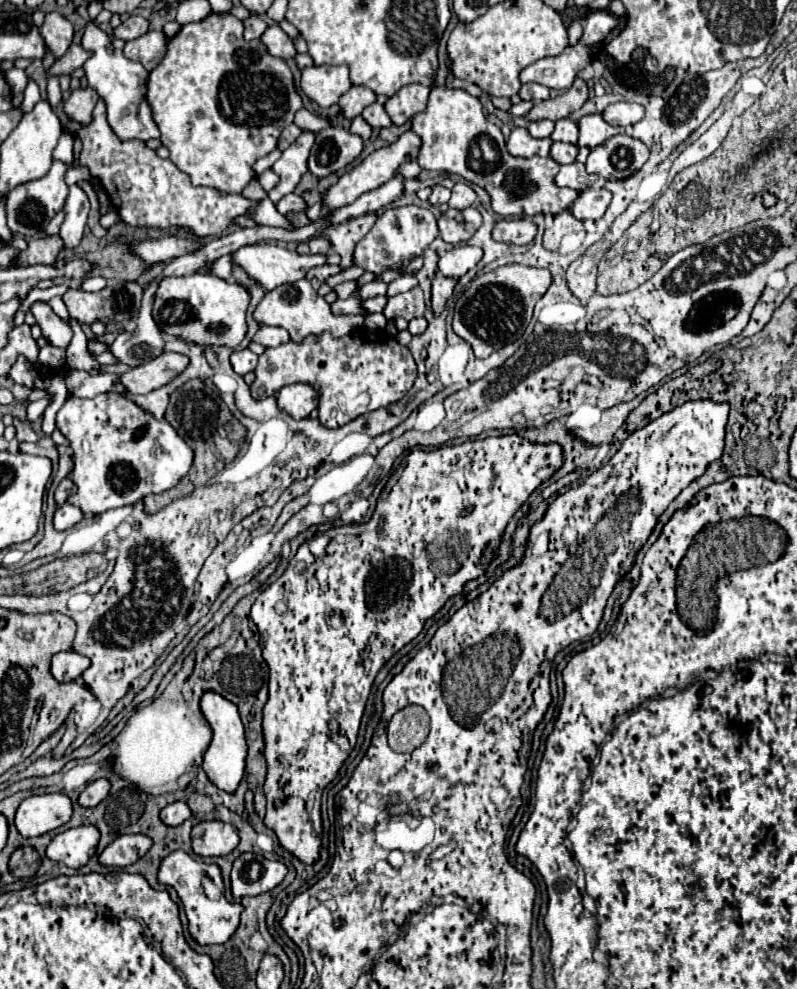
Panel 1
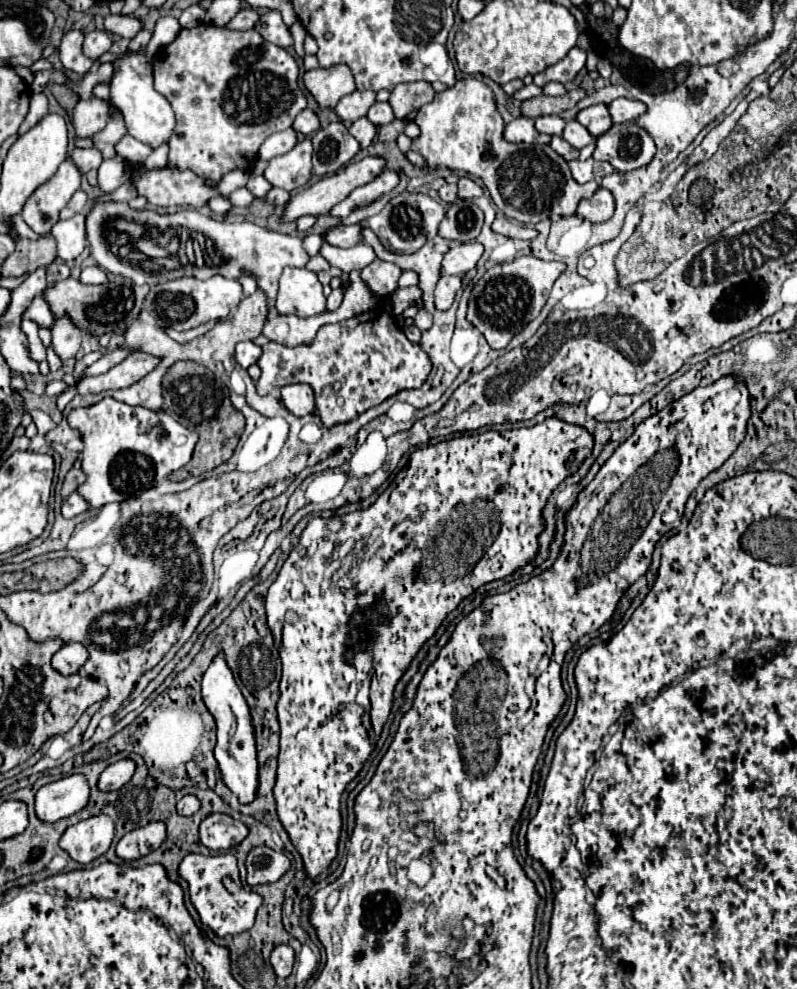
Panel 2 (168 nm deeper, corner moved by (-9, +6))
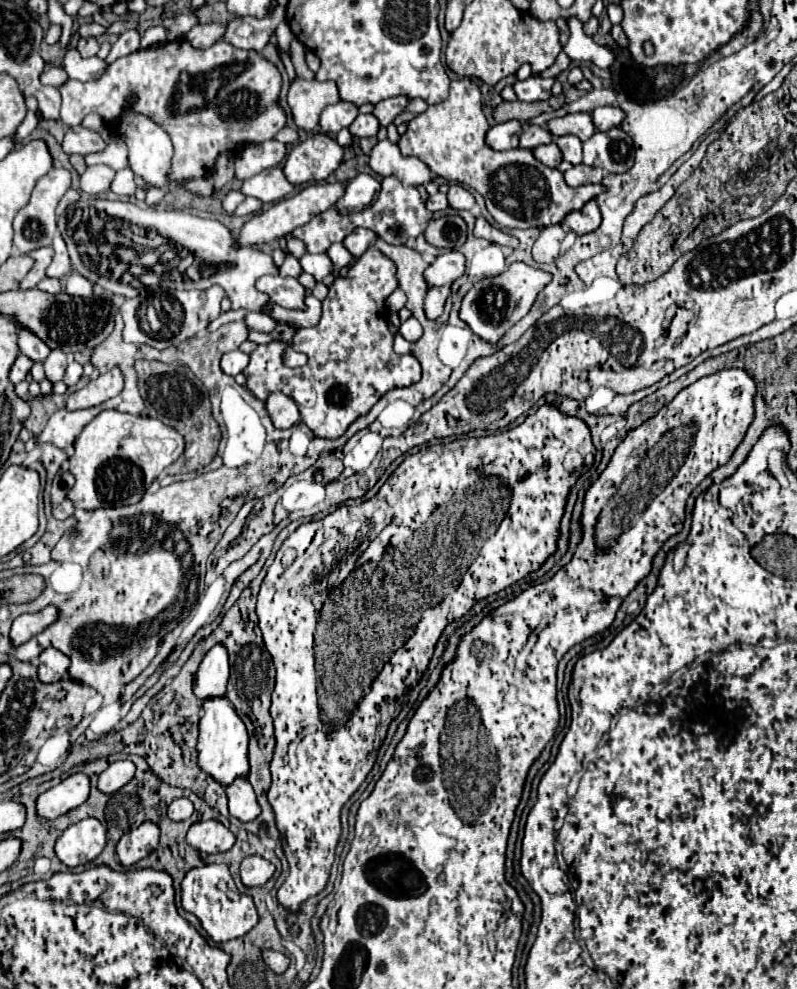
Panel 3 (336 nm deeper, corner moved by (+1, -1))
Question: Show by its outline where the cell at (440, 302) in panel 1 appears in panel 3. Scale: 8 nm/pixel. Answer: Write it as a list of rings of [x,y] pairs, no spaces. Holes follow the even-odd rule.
[[[431,287],[425,297],[425,315],[429,319],[437,319],[443,313],[443,305],[449,297],[449,287]]]

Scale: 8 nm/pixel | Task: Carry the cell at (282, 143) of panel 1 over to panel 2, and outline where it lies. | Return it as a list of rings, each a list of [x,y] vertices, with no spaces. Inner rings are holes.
[[[287,128],[283,132],[275,132],[259,148],[259,158],[261,160],[271,160],[273,156],[287,154],[295,144],[297,144],[297,132],[293,128]]]

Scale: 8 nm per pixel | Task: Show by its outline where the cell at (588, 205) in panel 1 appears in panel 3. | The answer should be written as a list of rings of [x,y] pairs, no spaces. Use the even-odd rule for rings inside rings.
[[[591,199],[583,209],[573,211],[565,217],[565,223],[571,227],[571,231],[575,231],[577,235],[585,235],[595,231],[601,225],[601,213],[597,207],[597,201]]]

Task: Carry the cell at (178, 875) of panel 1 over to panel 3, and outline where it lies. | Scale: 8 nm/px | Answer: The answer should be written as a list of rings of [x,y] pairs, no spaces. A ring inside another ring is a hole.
[[[211,863],[211,865],[191,869],[181,883],[181,903],[185,911],[199,917],[203,929],[209,933],[209,937],[215,943],[237,939],[249,933],[259,921],[253,899],[249,895],[239,893],[229,873],[229,867],[225,863]]]

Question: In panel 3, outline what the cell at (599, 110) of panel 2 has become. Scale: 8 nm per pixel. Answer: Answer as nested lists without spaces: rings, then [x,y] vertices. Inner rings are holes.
[[[573,113],[559,119],[551,119],[547,123],[547,129],[549,133],[553,133],[553,137],[577,135],[581,141],[587,141],[595,133],[595,125],[589,113]]]

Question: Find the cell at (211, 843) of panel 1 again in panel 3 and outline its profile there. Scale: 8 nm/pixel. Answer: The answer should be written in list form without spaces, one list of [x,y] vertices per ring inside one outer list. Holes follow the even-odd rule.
[[[197,821],[187,831],[187,843],[199,853],[221,853],[233,847],[235,835],[219,821]]]

